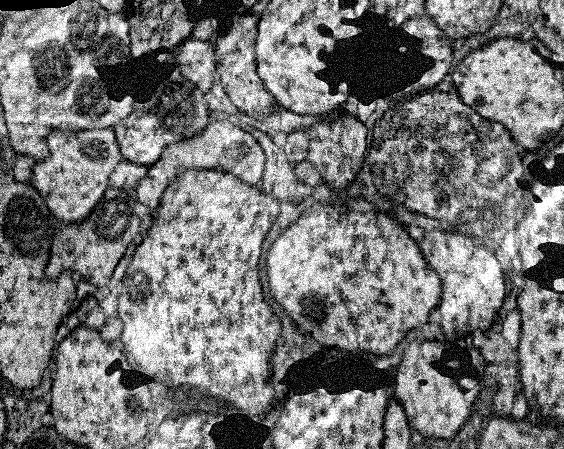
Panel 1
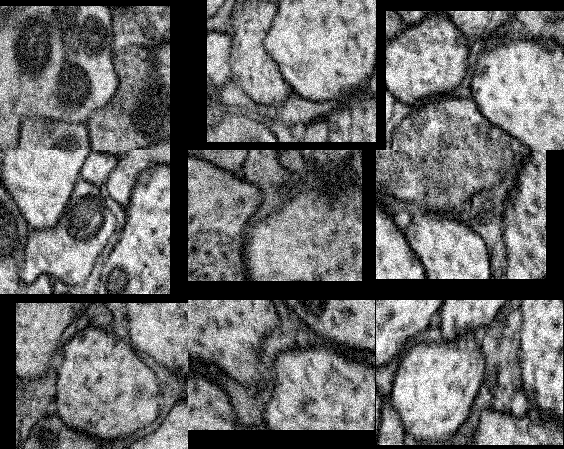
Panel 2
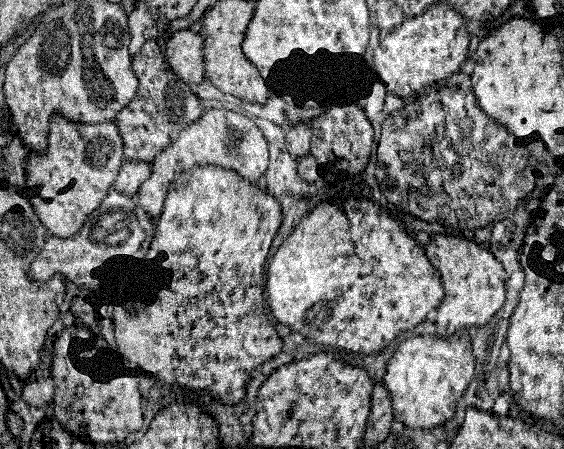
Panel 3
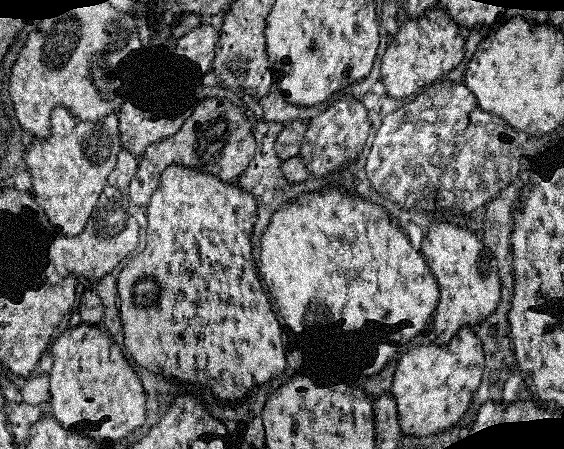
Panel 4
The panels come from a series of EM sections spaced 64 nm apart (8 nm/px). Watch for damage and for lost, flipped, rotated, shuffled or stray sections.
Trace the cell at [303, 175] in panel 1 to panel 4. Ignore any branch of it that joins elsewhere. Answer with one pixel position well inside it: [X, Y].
[294, 170]

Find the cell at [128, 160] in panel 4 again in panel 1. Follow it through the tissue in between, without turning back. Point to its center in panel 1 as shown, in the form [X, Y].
[129, 174]

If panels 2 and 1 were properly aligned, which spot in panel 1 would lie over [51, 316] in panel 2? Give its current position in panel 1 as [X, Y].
[43, 308]

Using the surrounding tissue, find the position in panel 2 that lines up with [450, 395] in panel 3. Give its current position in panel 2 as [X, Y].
[463, 397]

